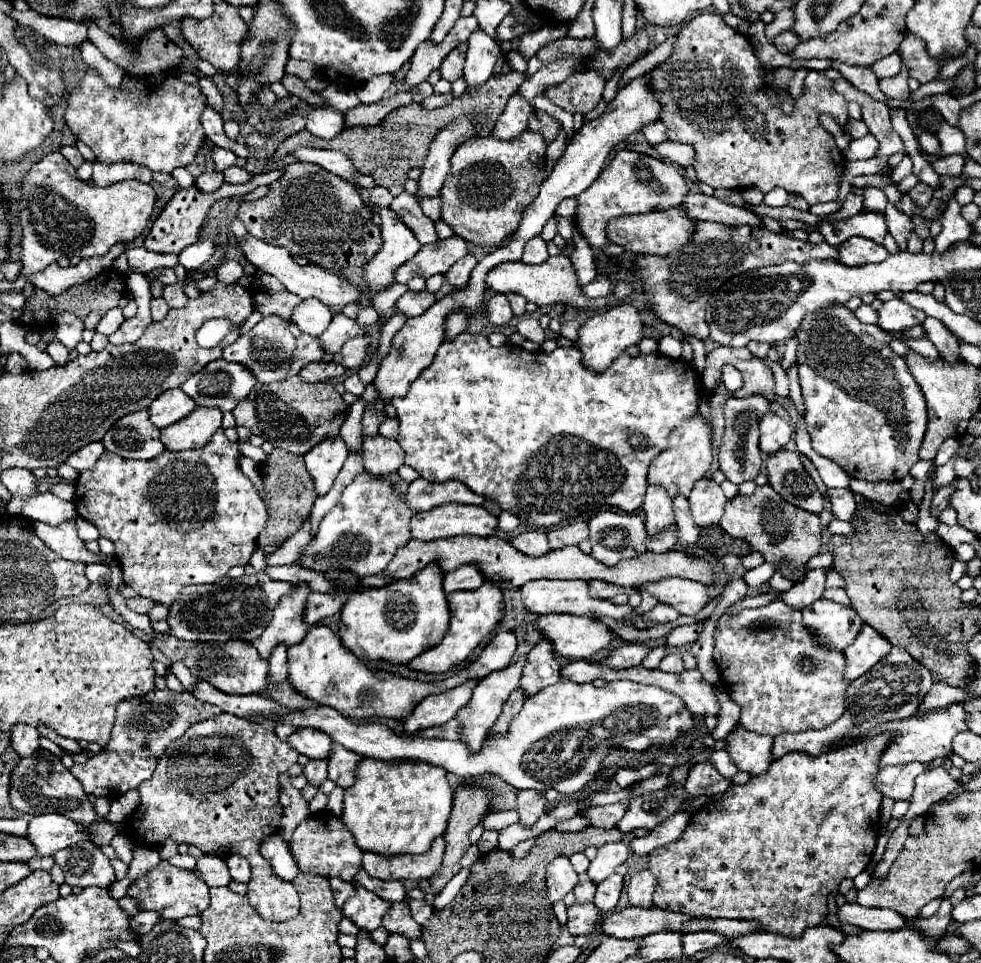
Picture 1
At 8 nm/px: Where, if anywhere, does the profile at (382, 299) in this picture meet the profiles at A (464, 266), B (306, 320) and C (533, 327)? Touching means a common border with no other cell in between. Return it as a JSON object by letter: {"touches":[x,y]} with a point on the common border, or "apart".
{"A":"apart","B":"apart","C":"apart"}

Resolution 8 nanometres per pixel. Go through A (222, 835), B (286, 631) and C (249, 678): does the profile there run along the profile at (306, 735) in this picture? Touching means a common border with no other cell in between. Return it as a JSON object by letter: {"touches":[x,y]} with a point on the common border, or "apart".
{"A":{"touches":[292,748]},"B":"apart","C":"apart"}

